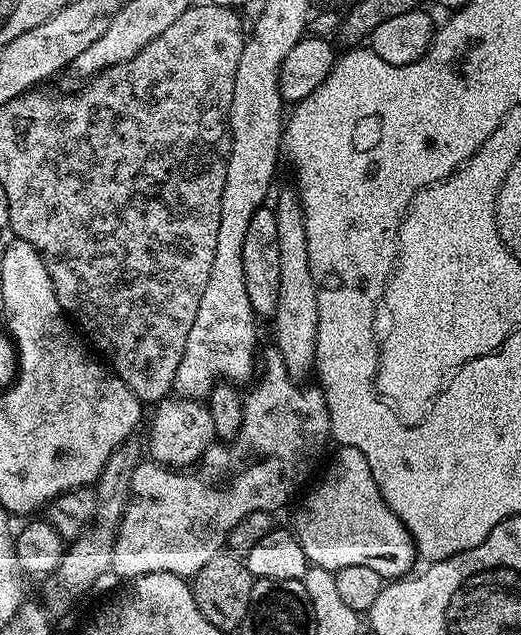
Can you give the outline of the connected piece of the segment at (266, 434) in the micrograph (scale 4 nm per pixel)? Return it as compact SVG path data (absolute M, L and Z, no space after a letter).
M274 346L268 347L264 356L262 353L261 368L257 379L250 385L251 393L246 393L243 425L233 439L212 443L203 451L198 464L186 470L167 468L150 458L140 460L133 474L131 498L115 535L115 551L111 554L110 566L112 573L134 578L141 574L164 572L193 578L209 558L224 551L230 532L242 519L257 511L278 513L278 508L296 499L295 491L310 478L311 471L318 466L327 448L327 442L332 439L329 410L322 389L319 386L303 388L307 386L294 380L285 370L285 362Z

